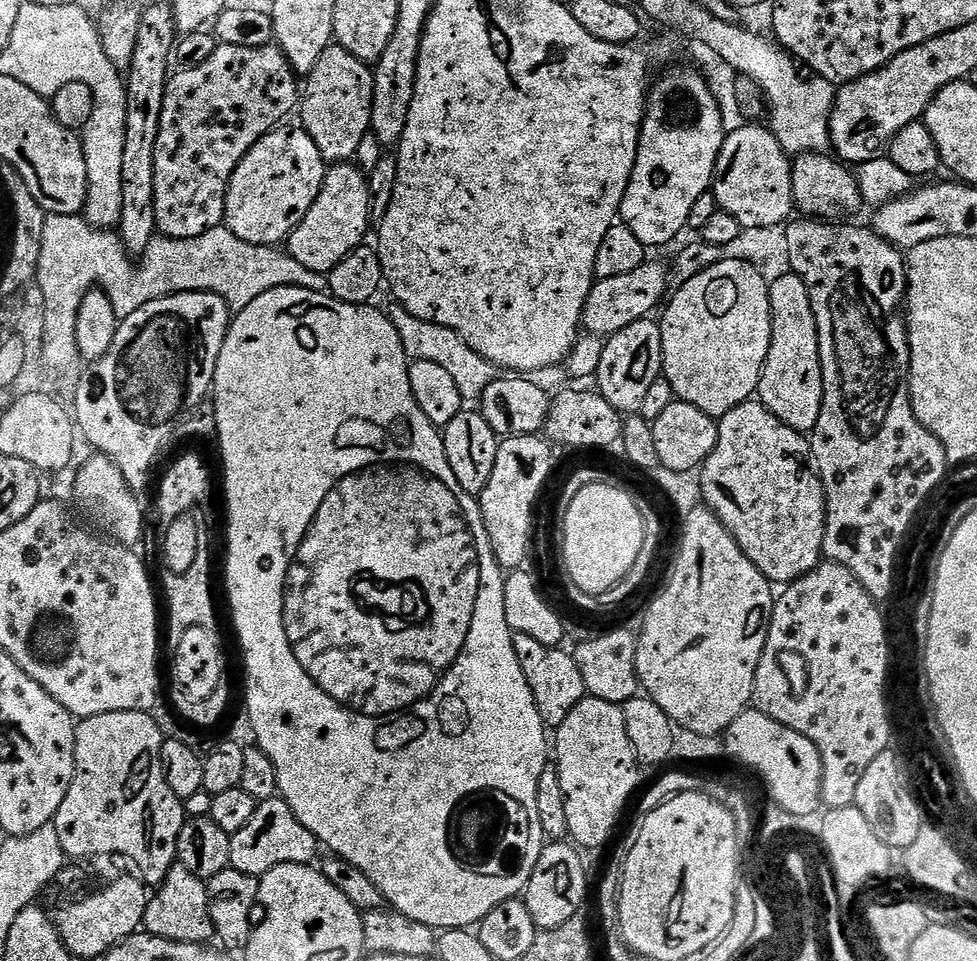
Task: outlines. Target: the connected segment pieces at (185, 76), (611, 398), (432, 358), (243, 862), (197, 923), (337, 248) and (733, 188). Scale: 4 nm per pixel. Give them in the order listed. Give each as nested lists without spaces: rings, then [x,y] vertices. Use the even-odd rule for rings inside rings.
[[[275,43],[267,44],[261,48],[249,50],[247,46],[226,46],[225,44],[217,44],[214,54],[210,54],[210,58],[206,58],[206,62],[202,62],[202,66],[194,66],[193,68],[181,68],[173,71],[168,77],[168,85],[166,86],[166,98],[162,98],[162,122],[158,126],[158,143],[154,146],[154,218],[156,219],[156,231],[161,236],[168,236],[171,240],[178,238],[198,238],[198,234],[206,234],[206,230],[218,228],[224,224],[224,211],[226,210],[226,198],[228,197],[228,187],[230,186],[230,178],[234,174],[234,170],[238,166],[238,162],[242,162],[242,158],[246,158],[246,154],[251,148],[257,144],[267,132],[272,132],[275,128],[281,127],[285,123],[284,120],[288,115],[295,113],[298,108],[298,77],[293,72],[290,62],[282,54],[282,50],[276,47]]]
[[[645,318],[630,322],[626,330],[618,330],[618,334],[605,339],[602,362],[598,365],[594,384],[610,406],[622,414],[636,414],[646,399],[646,393],[650,391],[650,385],[661,379],[663,371],[662,330],[655,319]]]
[[[394,302],[389,305],[388,307],[384,306],[382,311],[390,318],[394,330],[398,330],[398,338],[402,338],[403,351],[408,355],[409,361],[422,360],[444,366],[449,375],[453,376],[459,393],[466,402],[477,401],[482,390],[497,379],[496,366],[470,349],[469,344],[456,331],[450,330],[446,326],[439,326],[437,323],[426,322],[422,318],[414,318],[414,314],[410,314],[398,303]]]
[[[282,798],[259,801],[250,822],[231,837],[230,867],[251,876],[265,876],[274,866],[283,864],[312,864],[318,849],[316,836],[298,822],[294,810]]]
[[[179,862],[172,865],[164,881],[149,895],[143,931],[170,942],[211,945],[216,940],[214,918],[210,918],[208,885]]]
[[[355,163],[333,164],[324,173],[322,190],[310,206],[310,214],[288,235],[286,251],[306,270],[327,274],[342,262],[354,249],[365,243],[364,235],[372,220],[372,195],[368,189],[368,177],[356,167]]]
[[[745,122],[738,130],[725,135],[710,190],[716,196],[717,209],[734,214],[741,229],[783,225],[794,212],[792,172],[793,161],[778,138],[774,138],[772,129]]]

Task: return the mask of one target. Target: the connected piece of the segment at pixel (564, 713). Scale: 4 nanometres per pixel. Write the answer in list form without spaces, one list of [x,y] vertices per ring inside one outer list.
[[[526,634],[513,635],[514,654],[518,654],[518,666],[522,666],[522,674],[526,674],[526,682],[530,682],[530,690],[534,694],[534,702],[538,706],[538,714],[542,718],[545,729],[555,730],[570,718],[570,710],[578,706],[586,698],[582,670],[578,670],[578,662],[571,651],[564,652],[563,647],[551,648],[542,646],[535,638]]]

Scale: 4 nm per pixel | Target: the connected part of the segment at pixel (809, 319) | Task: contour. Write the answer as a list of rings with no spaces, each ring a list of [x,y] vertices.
[[[791,274],[771,281],[770,314],[772,315],[772,337],[770,350],[766,354],[764,369],[760,375],[758,399],[765,404],[790,430],[810,434],[818,426],[818,414],[822,414],[822,362],[818,346],[818,326],[814,310],[810,306],[810,294],[806,282]]]

